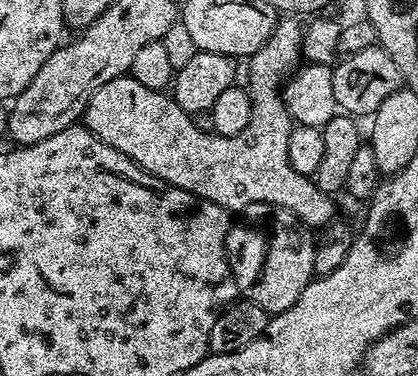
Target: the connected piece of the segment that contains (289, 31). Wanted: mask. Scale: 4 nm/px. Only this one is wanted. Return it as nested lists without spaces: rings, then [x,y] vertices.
[[[282,19],[279,20],[278,26],[272,31],[272,35],[268,39],[268,43],[264,43],[260,47],[260,51],[256,51],[248,58],[248,65],[250,65],[250,85],[248,84],[248,92],[252,99],[252,119],[248,119],[248,127],[244,127],[244,131],[240,131],[240,135],[232,135],[225,137],[216,132],[203,132],[197,128],[193,122],[191,114],[185,113],[176,102],[169,92],[159,91],[156,89],[149,89],[144,87],[144,83],[140,83],[133,75],[124,77],[117,77],[112,79],[112,83],[104,83],[104,87],[100,87],[92,95],[92,99],[88,103],[84,114],[84,124],[87,129],[91,129],[97,137],[104,143],[108,143],[108,147],[116,147],[116,151],[120,151],[124,155],[128,155],[128,159],[135,161],[144,171],[148,171],[152,175],[156,175],[161,181],[166,181],[170,185],[180,187],[184,191],[188,191],[194,197],[199,197],[205,201],[211,201],[220,206],[221,209],[227,211],[244,211],[249,205],[275,205],[281,209],[286,210],[295,222],[301,223],[307,227],[325,227],[335,220],[334,217],[334,201],[335,198],[331,194],[320,191],[320,187],[311,178],[300,175],[300,171],[296,171],[296,167],[292,167],[292,163],[288,163],[288,135],[292,128],[292,118],[290,112],[286,110],[286,98],[283,93],[284,82],[299,68],[300,62],[303,60],[302,56],[302,37],[303,26],[297,25],[297,20]]]

